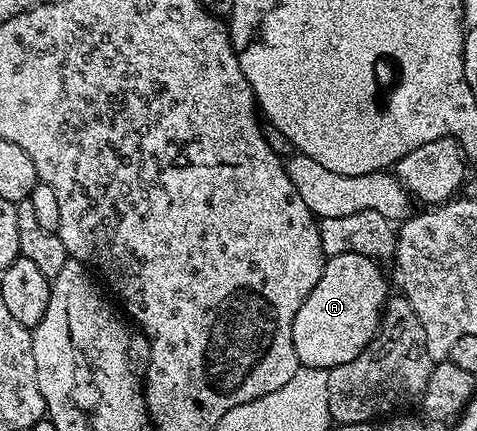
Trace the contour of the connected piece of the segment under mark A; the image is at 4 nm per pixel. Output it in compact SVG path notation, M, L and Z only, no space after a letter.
M348 252L338 256L330 256L325 261L325 269L315 282L315 290L307 294L303 306L299 306L299 314L295 314L293 323L293 341L298 365L307 368L330 369L340 364L354 360L367 345L373 341L373 336L381 326L381 313L385 301L391 295L389 284L381 273L382 265L363 254Z

